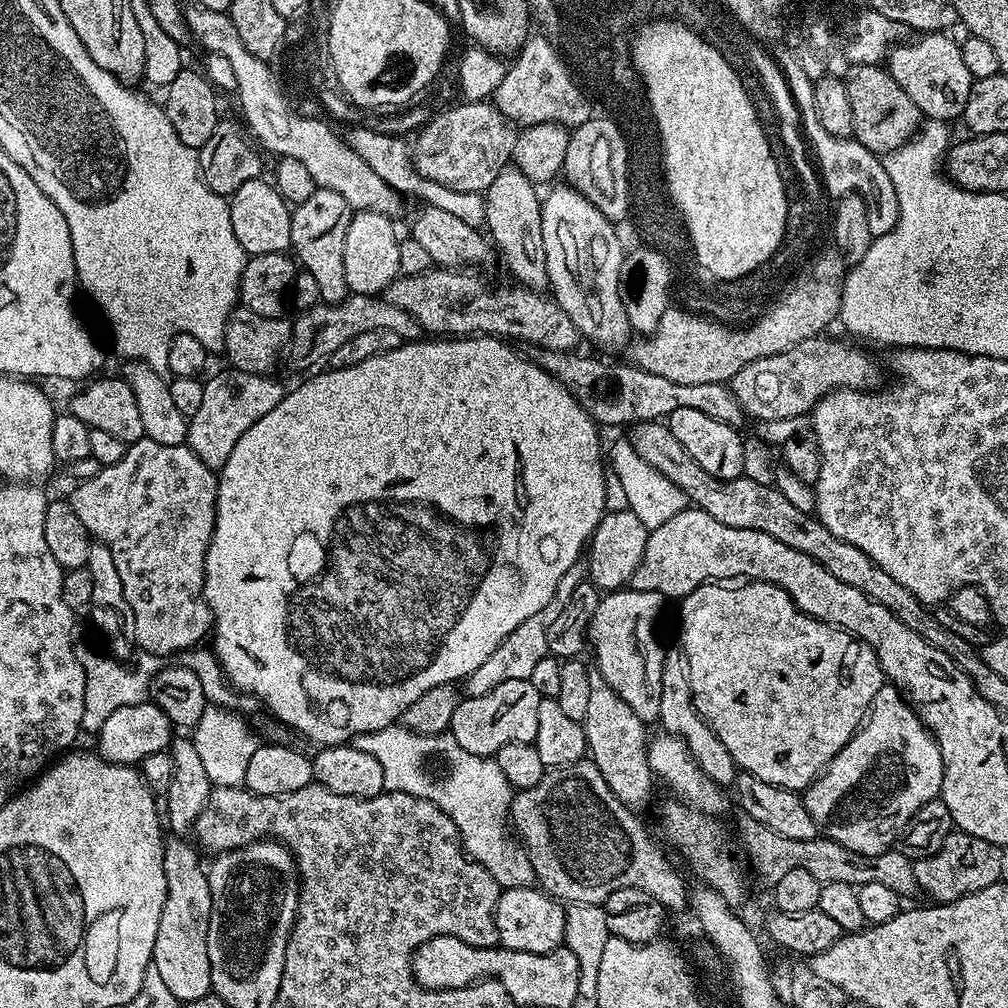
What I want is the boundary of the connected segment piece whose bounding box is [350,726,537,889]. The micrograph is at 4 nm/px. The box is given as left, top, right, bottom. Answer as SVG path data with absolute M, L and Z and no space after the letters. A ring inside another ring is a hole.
M403 726L362 732L353 736L350 743L352 747L378 758L387 791L414 794L438 805L460 831L464 851L486 870L490 870L501 889L531 888L537 883L536 871L528 857L527 848L510 831L514 789L506 774L502 774L496 765L495 759L462 750L450 734L423 736ZM436 755L440 755L448 767L444 777L431 776L424 769L428 764L428 756Z

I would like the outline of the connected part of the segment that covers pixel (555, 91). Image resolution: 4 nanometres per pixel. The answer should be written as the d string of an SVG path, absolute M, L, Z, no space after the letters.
M541 40L520 47L507 65L502 82L496 87L494 103L499 112L516 126L554 122L571 130L588 120L588 107L585 107L584 100L568 84L567 77L560 68L560 61L556 60L551 48Z

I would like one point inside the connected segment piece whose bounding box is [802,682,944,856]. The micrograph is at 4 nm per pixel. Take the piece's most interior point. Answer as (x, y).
(891, 767)

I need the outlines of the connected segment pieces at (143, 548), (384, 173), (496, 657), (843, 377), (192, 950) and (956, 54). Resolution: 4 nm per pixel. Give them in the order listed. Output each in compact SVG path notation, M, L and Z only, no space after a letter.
M147 438L124 449L124 457L101 467L98 474L75 485L70 503L93 541L108 547L118 565L126 602L134 610L134 634L139 651L172 656L192 648L213 631L212 611L204 597L204 563L214 534L218 476L187 443L162 446Z
M349 127L346 143L350 146L350 150L354 150L354 154L358 154L362 158L362 162L366 162L366 166L370 166L370 170L374 170L374 174L378 174L378 178L382 178L384 182L401 194L409 192L410 195L417 196L425 205L433 204L438 206L438 210L446 210L446 214L454 214L454 218L466 222L466 226L474 226L479 229L485 227L486 206L481 193L450 190L450 186L442 186L438 182L427 180L425 176L418 174L418 170L412 164L412 154L407 139L399 140L399 135L393 134L391 131L379 132L376 128L368 127Z
M578 562L574 566L570 566L570 570L566 570L566 574L562 574L562 582L558 582L556 596L550 598L550 602L546 602L546 606L542 606L542 610L538 610L538 614L526 618L526 622L522 622L522 626L518 626L518 630L511 632L500 643L498 650L494 650L494 654L490 654L490 658L486 658L486 662L482 662L482 666L478 666L478 670L474 670L474 674L468 677L466 681L467 695L481 696L494 690L494 686L502 686L502 682L528 680L530 674L534 674L534 666L538 666L538 662L542 662L542 658L546 658L550 654L546 642L546 630L550 630L550 626L562 615L562 610L566 610L566 602L570 602L570 594L574 594L574 586L585 583L585 580L586 568L583 563Z
M821 334L818 336L811 336L806 338L802 342L798 342L793 348L787 348L784 352L779 352L773 356L767 356L766 358L758 358L754 362L750 362L742 370L738 370L738 374L734 374L734 378L730 382L732 393L736 395L736 400L740 403L741 408L749 417L752 416L756 420L792 420L795 416L811 413L812 407L817 404L827 392L834 392L838 388L853 388L856 391L867 391L875 389L881 385L880 381L880 364L871 356L868 352L863 352L860 348L855 348L852 344L843 344L840 340L831 340L828 334Z
M172 839L164 845L166 902L162 906L162 918L158 922L158 938L154 942L151 967L158 970L158 974L166 981L166 987L170 994L174 994L177 1002L187 1002L212 992L208 953L212 899L208 873L205 865L200 865L201 853L191 843L188 845L184 841L187 839Z
M944 32L920 34L915 39L913 44L897 43L889 51L886 57L888 73L902 90L906 90L910 102L914 102L928 120L959 121L966 110L966 98L970 98L973 82L970 70L966 70L966 62L962 62L959 43Z

